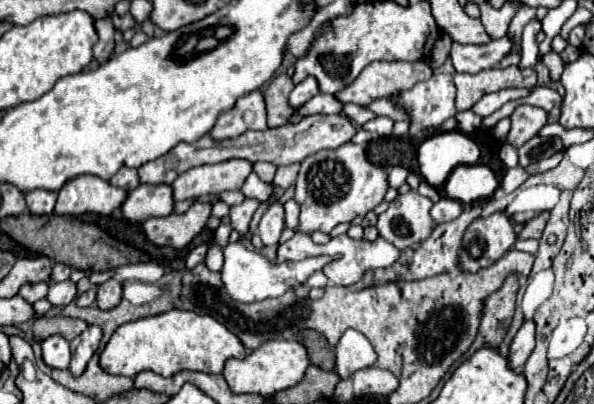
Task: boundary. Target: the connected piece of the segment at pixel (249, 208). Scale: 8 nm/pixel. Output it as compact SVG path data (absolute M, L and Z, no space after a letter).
M245 198L241 204L231 208L231 228L235 228L243 238L251 238L249 222L257 208L259 208L259 200L253 198Z

